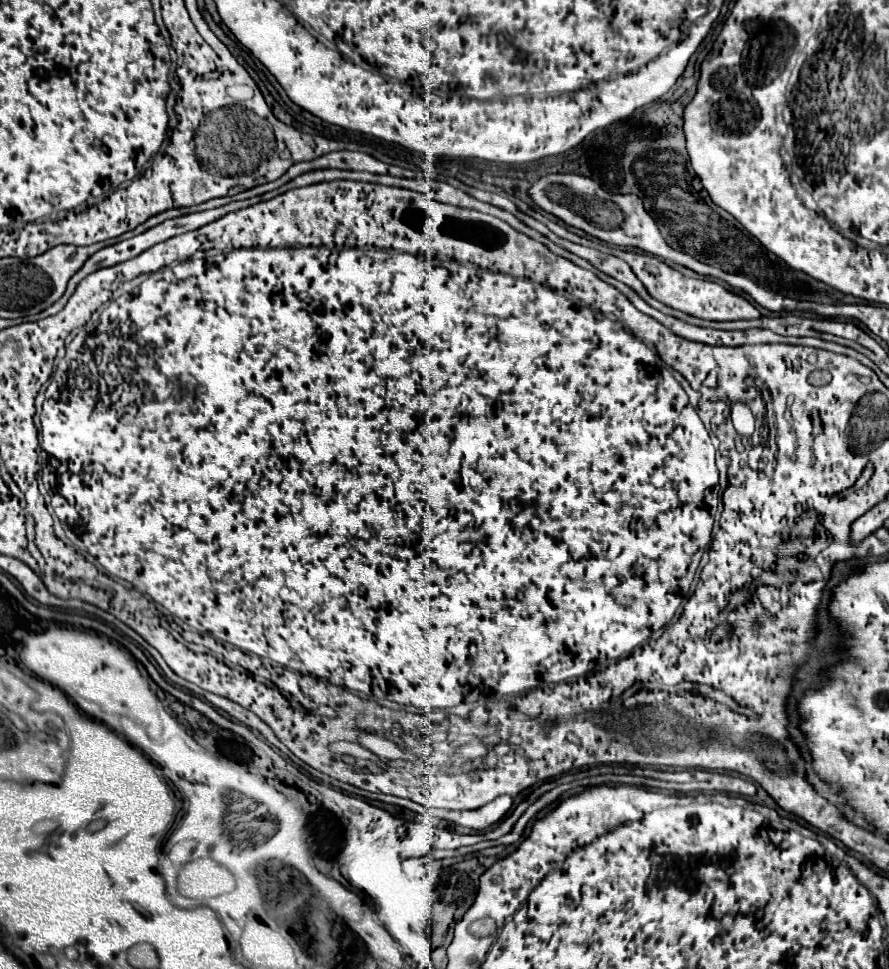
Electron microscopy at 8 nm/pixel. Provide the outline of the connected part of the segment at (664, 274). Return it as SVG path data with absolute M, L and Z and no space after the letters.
M515 200L515 204L517 204L517 208L523 210L525 214L529 214L529 216L533 216L535 220L543 222L543 224L545 224L553 234L557 234L559 238L571 240L571 242L581 244L581 246L597 248L597 250L601 250L601 252L607 252L607 254L613 254L613 256L625 260L625 262L631 266L631 270L635 272L635 276L643 282L643 286L647 288L647 292L649 292L655 300L663 302L665 306L671 306L671 308L675 308L675 310L681 310L681 312L685 312L685 314L691 314L691 316L697 316L697 318L703 318L703 320L717 320L717 322L725 322L725 320L751 320L751 318L761 316L759 310L757 310L749 300L745 300L743 296L737 296L737 294L725 290L723 286L719 286L719 284L715 284L715 282L709 282L709 280L703 280L703 278L685 278L685 276L681 276L675 268L667 266L663 260L659 260L659 258L655 258L655 256L639 254L639 252L629 252L629 250L621 250L621 248L609 246L609 244L605 244L605 242L601 242L601 240L597 240L597 238L591 238L591 236L579 236L579 234L567 230L565 226L561 226L559 222L551 220L549 216L541 214L541 212L537 212L537 210L533 210L533 208L527 206L525 202Z

